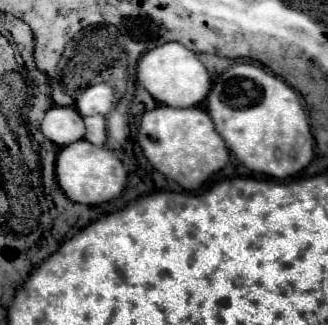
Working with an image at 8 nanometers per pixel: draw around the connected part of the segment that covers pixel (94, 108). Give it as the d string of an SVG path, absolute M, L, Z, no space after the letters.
M105 83L95 85L93 89L87 89L85 93L81 93L75 101L77 111L85 117L85 115L107 115L109 109L113 107L113 89Z

